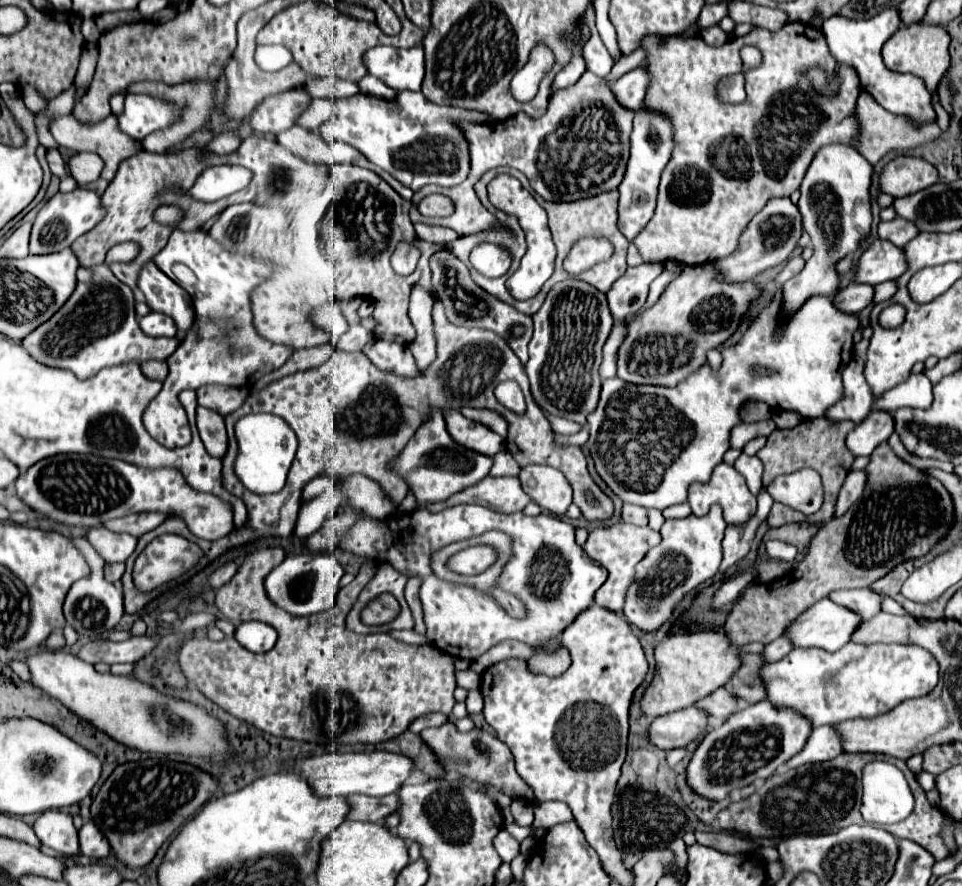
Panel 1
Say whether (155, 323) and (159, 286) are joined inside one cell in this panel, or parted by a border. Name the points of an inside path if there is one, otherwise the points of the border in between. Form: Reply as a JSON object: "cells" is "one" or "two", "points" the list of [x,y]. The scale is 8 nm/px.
{"cells":"two","points":[[152,311],[160,312],[161,314],[166,314],[175,321],[175,324],[177,325],[176,337]]}

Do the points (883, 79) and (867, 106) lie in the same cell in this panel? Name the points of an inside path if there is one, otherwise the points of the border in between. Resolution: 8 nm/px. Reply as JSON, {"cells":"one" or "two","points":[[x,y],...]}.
{"cells":"two","points":[[862,89],[865,92],[869,92],[877,101],[877,104],[885,108],[885,110],[893,114],[908,116],[910,119],[917,121]]}

